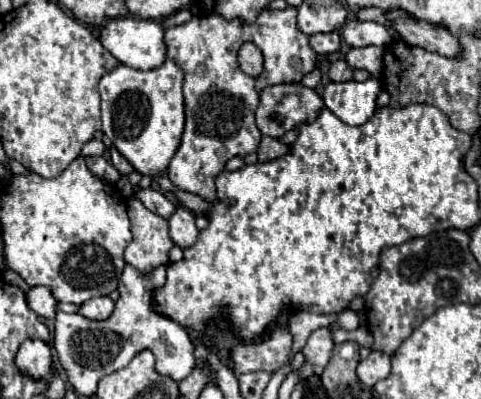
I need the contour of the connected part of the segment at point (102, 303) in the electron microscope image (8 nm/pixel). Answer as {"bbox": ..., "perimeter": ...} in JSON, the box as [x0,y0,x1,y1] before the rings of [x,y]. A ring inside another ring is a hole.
{"bbox":[79,296,115,320],"perimeter":[[[99,296],[99,298],[89,298],[79,306],[79,314],[89,318],[89,320],[105,320],[111,316],[115,302],[109,296]]]}

